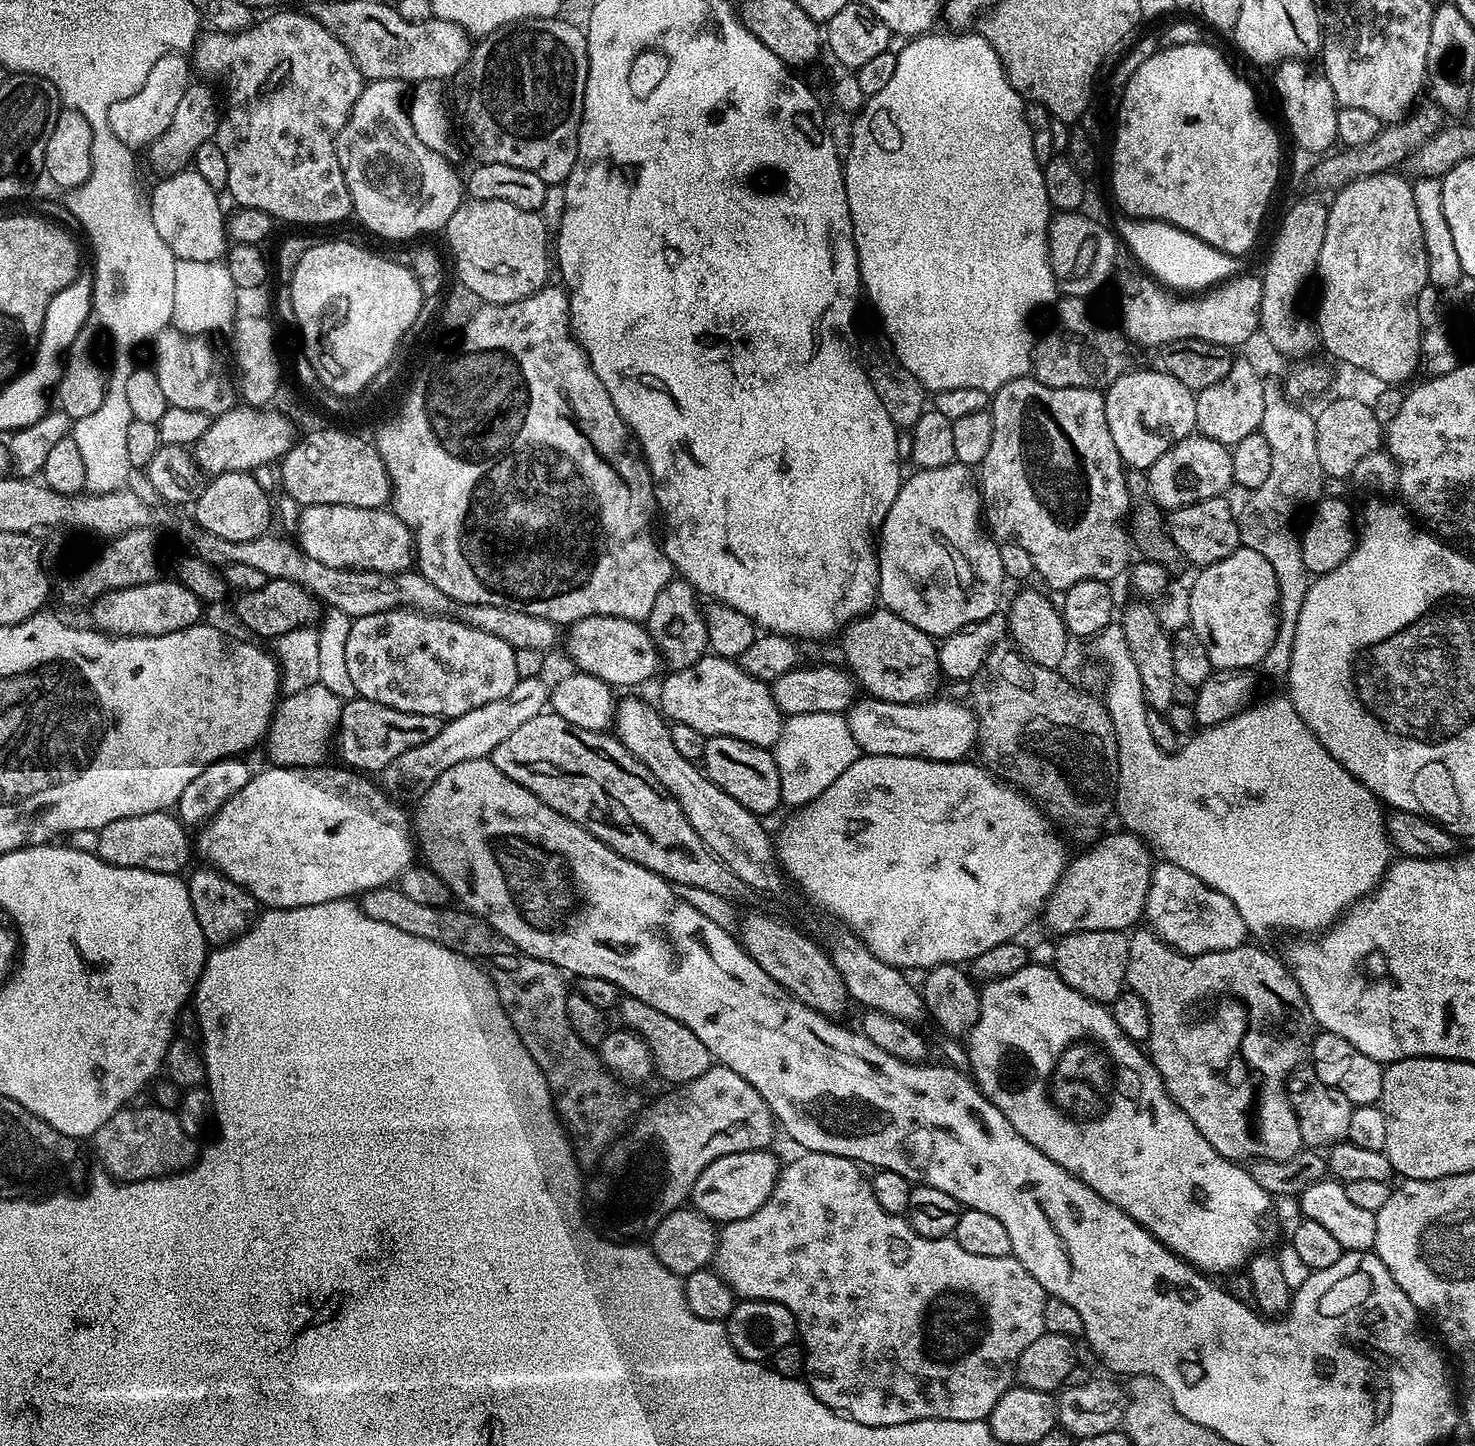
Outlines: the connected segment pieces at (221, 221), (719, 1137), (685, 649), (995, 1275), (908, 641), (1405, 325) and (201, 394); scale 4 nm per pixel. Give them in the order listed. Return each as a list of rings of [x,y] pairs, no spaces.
[[[194,170],[167,175],[148,200],[151,220],[162,240],[170,246],[176,258],[206,262],[220,260],[228,249],[227,219],[222,212],[217,189],[212,188]]]
[[[713,1063],[712,1067],[706,1070],[706,1074],[668,1091],[672,1092],[658,1097],[641,1116],[639,1113],[631,1121],[627,1131],[617,1136],[611,1147],[603,1153],[600,1209],[596,1212],[595,1223],[600,1235],[609,1240],[636,1242],[647,1237],[659,1226],[662,1218],[675,1212],[691,1197],[698,1174],[702,1174],[702,1170],[706,1170],[710,1162],[726,1154],[767,1149],[772,1135],[778,1132],[772,1111],[766,1106],[762,1094],[758,1094],[758,1090],[754,1090],[754,1086],[746,1082],[746,1078],[734,1074],[734,1070],[724,1064]]]
[[[673,578],[664,587],[662,594],[654,598],[654,606],[650,609],[646,627],[650,638],[656,643],[656,649],[660,652],[661,661],[671,671],[677,672],[686,666],[694,666],[694,662],[698,662],[709,651],[706,622],[702,604],[699,602],[701,603],[696,589],[679,578]]]
[[[801,1151],[799,1155],[794,1157],[789,1164],[785,1163],[781,1167],[780,1177],[776,1180],[776,1185],[770,1194],[770,1198],[766,1198],[766,1202],[762,1202],[762,1206],[758,1206],[758,1210],[754,1210],[754,1214],[750,1214],[750,1218],[735,1220],[723,1225],[719,1229],[716,1241],[716,1255],[714,1257],[714,1271],[732,1287],[733,1293],[737,1297],[746,1300],[769,1300],[775,1304],[786,1306],[786,1310],[790,1310],[790,1314],[796,1319],[799,1343],[806,1353],[806,1383],[811,1388],[812,1393],[818,1398],[818,1402],[822,1402],[832,1412],[838,1412],[841,1416],[846,1416],[862,1426],[898,1426],[899,1424],[918,1422],[919,1420],[987,1421],[988,1415],[992,1413],[994,1406],[998,1402],[998,1398],[1002,1398],[1002,1394],[1006,1394],[1009,1388],[1013,1387],[1016,1380],[1016,1363],[1022,1354],[1022,1350],[1026,1350],[1026,1346],[1030,1346],[1030,1342],[1034,1342],[1034,1338],[1038,1338],[1045,1332],[1044,1323],[1042,1322],[1042,1310],[1044,1309],[1046,1299],[1044,1287],[1028,1273],[1026,1266],[1022,1266],[1017,1262],[1016,1257],[1013,1255],[1003,1256],[1002,1258],[982,1258],[982,1254],[969,1254],[967,1250],[962,1250],[962,1246],[958,1246],[955,1238],[946,1236],[937,1240],[922,1238],[908,1225],[907,1220],[903,1216],[886,1214],[886,1210],[882,1210],[882,1206],[878,1206],[878,1202],[874,1202],[874,1194],[872,1193],[869,1177],[867,1175],[863,1176],[860,1173],[862,1168],[857,1161],[847,1160],[838,1154],[826,1154],[825,1152]]]
[[[877,607],[852,621],[843,629],[843,636],[843,663],[850,669],[855,683],[868,691],[865,693],[869,697],[895,704],[919,704],[935,693],[932,691],[938,681],[937,641],[898,618],[898,614]]]
[[[1389,170],[1379,172],[1373,176],[1363,176],[1354,182],[1341,188],[1339,192],[1331,197],[1328,204],[1328,221],[1326,222],[1326,238],[1322,242],[1320,257],[1316,263],[1318,280],[1320,276],[1320,305],[1316,308],[1314,323],[1319,333],[1319,343],[1323,351],[1326,350],[1336,360],[1341,360],[1344,364],[1349,364],[1352,368],[1357,368],[1360,372],[1369,372],[1379,383],[1384,386],[1400,386],[1403,380],[1408,380],[1415,374],[1416,368],[1421,367],[1420,341],[1422,339],[1422,319],[1416,309],[1418,301],[1421,299],[1423,288],[1429,287],[1428,271],[1426,270],[1426,242],[1422,238],[1422,222],[1418,222],[1418,210],[1414,210],[1414,194],[1412,184],[1403,175]]]
[[[175,330],[160,332],[154,341],[154,367],[171,407],[198,410],[215,418],[237,407],[238,388],[233,377],[228,377],[227,370],[220,365],[215,350],[206,341],[204,338],[189,339],[183,332]]]

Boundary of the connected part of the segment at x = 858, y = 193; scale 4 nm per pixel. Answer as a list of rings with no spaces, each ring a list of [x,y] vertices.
[[[925,34],[909,39],[904,49],[896,52],[896,65],[894,66],[894,74],[890,78],[890,82],[882,90],[878,90],[878,94],[867,97],[866,103],[860,109],[855,117],[856,125],[852,128],[852,145],[849,146],[848,152],[846,148],[846,159],[843,161],[844,166],[844,185],[846,186],[846,198],[850,206],[850,218],[852,219],[852,229],[854,230],[854,242],[856,243],[856,253],[858,254],[858,262],[860,263],[860,282],[866,296],[872,299],[872,304],[876,307],[876,312],[880,315],[880,320],[884,323],[882,329],[883,335],[886,337],[892,349],[896,352],[896,356],[902,362],[902,366],[906,370],[910,370],[910,374],[914,374],[914,378],[918,378],[918,382],[929,393],[935,394],[942,390],[959,390],[961,386],[974,386],[974,390],[982,390],[989,394],[995,392],[1002,386],[1006,386],[1006,382],[1014,382],[1018,378],[1029,375],[1033,371],[1032,357],[1036,351],[1038,336],[1032,333],[1032,315],[1039,310],[1043,304],[1051,305],[1057,299],[1058,289],[1054,270],[1051,268],[1051,256],[1048,253],[1048,225],[1051,223],[1054,209],[1048,195],[1046,194],[1046,182],[1044,181],[1044,169],[1038,162],[1038,158],[1034,154],[1034,138],[1032,137],[1032,127],[1028,124],[1028,113],[1026,111],[1026,101],[1018,90],[1014,90],[1014,86],[1008,81],[1008,76],[1004,72],[1002,62],[998,58],[998,54],[994,50],[994,46],[990,46],[990,42],[986,42],[986,38],[979,34],[948,34],[952,36],[936,36],[937,34]]]

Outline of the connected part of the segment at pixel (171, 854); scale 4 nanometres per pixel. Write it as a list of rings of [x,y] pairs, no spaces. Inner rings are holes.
[[[171,811],[151,812],[150,814],[134,814],[118,818],[118,822],[110,822],[98,830],[98,846],[96,855],[105,860],[110,866],[119,868],[133,868],[134,870],[146,870],[158,874],[170,874],[171,876],[183,873],[188,859],[194,856],[194,844],[188,840],[189,829],[181,824],[179,819]]]

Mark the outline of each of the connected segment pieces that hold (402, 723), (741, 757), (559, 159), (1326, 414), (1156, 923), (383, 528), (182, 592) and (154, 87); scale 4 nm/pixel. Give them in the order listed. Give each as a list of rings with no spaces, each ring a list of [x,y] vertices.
[[[349,699],[341,710],[334,745],[347,767],[361,774],[380,774],[386,766],[390,766],[390,762],[394,762],[394,758],[398,758],[398,754],[406,754],[406,750],[422,746],[422,742],[430,742],[430,738],[434,738],[434,734],[441,732],[444,726],[445,721],[438,716],[410,714],[378,702]]]
[[[709,736],[702,768],[708,779],[714,781],[723,792],[730,794],[734,802],[746,806],[746,810],[754,816],[764,818],[767,817],[767,812],[774,811],[778,806],[781,807],[776,757],[767,748],[759,748],[738,738]]]
[[[553,18],[551,20],[521,20],[511,25],[510,30],[495,38],[484,38],[479,41],[472,49],[472,57],[464,64],[464,69],[456,73],[454,83],[456,83],[456,92],[464,99],[464,120],[468,123],[468,144],[472,147],[472,152],[476,155],[474,158],[476,164],[497,164],[498,166],[518,166],[518,170],[530,170],[530,174],[538,174],[542,182],[549,184],[563,184],[568,179],[568,175],[574,170],[574,162],[578,156],[578,138],[580,137],[580,123],[584,117],[584,91],[586,90],[586,78],[588,77],[588,38],[585,29],[580,24],[571,24],[563,18]]]
[[[1344,396],[1341,400],[1332,400],[1316,417],[1316,445],[1318,446],[1318,462],[1322,462],[1325,477],[1351,477],[1354,466],[1366,458],[1366,454],[1377,451],[1382,444],[1382,425],[1374,418],[1371,403],[1363,404],[1352,396]]]
[[[1167,862],[1157,863],[1152,869],[1143,919],[1169,948],[1175,948],[1185,956],[1234,950],[1245,943],[1249,935],[1242,914],[1238,914],[1234,902],[1230,902],[1226,894],[1218,894],[1218,890],[1194,878],[1194,874],[1182,870],[1182,866]]]
[[[309,504],[300,508],[294,536],[303,552],[326,566],[397,576],[399,572],[409,571],[414,564],[412,531],[387,507]]]
[[[161,578],[149,584],[139,584],[102,594],[90,606],[90,611],[92,611],[91,627],[112,638],[162,638],[166,634],[186,632],[190,626],[201,623],[200,609],[202,609],[202,603],[195,596],[194,591],[175,578],[169,578],[169,580]]]
[[[185,53],[162,54],[162,58],[154,62],[154,70],[150,70],[146,82],[142,82],[142,90],[110,106],[108,122],[114,138],[133,150],[147,149],[155,140],[162,138],[162,134],[166,134],[166,130],[174,122],[174,114],[178,114],[178,102],[182,102],[182,94],[186,94],[193,80],[194,68]]]

